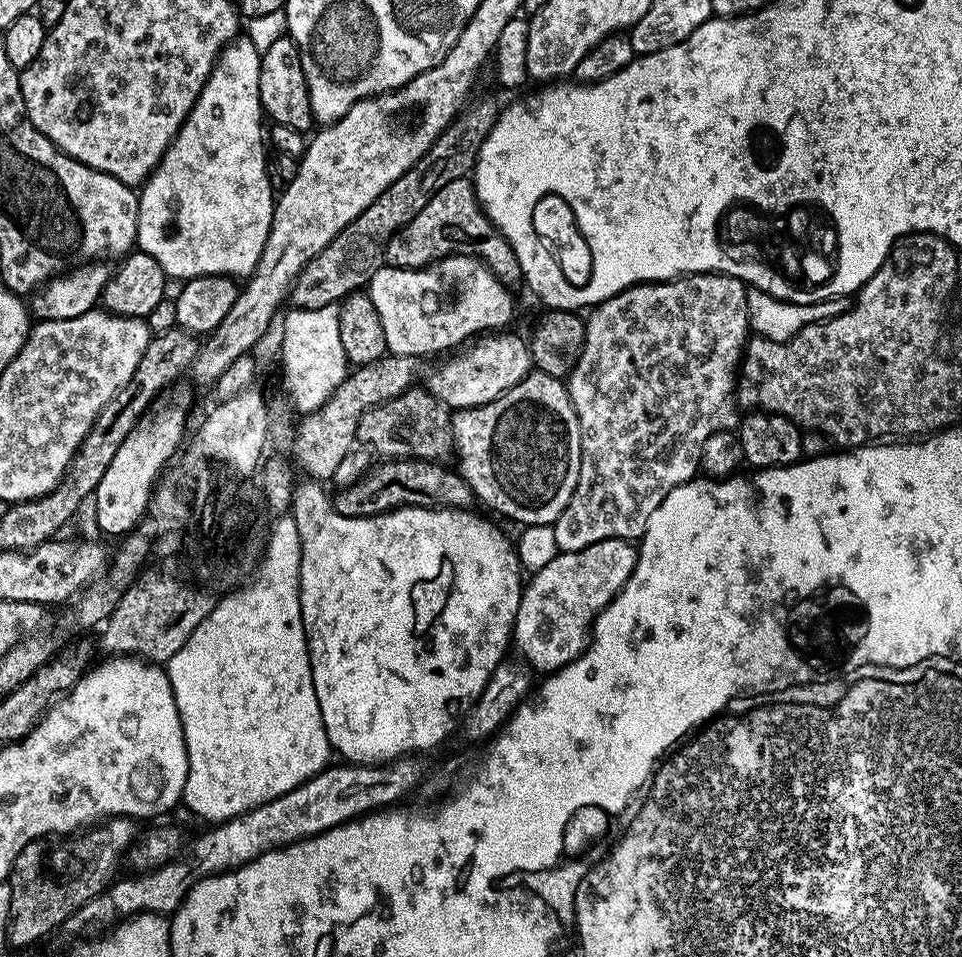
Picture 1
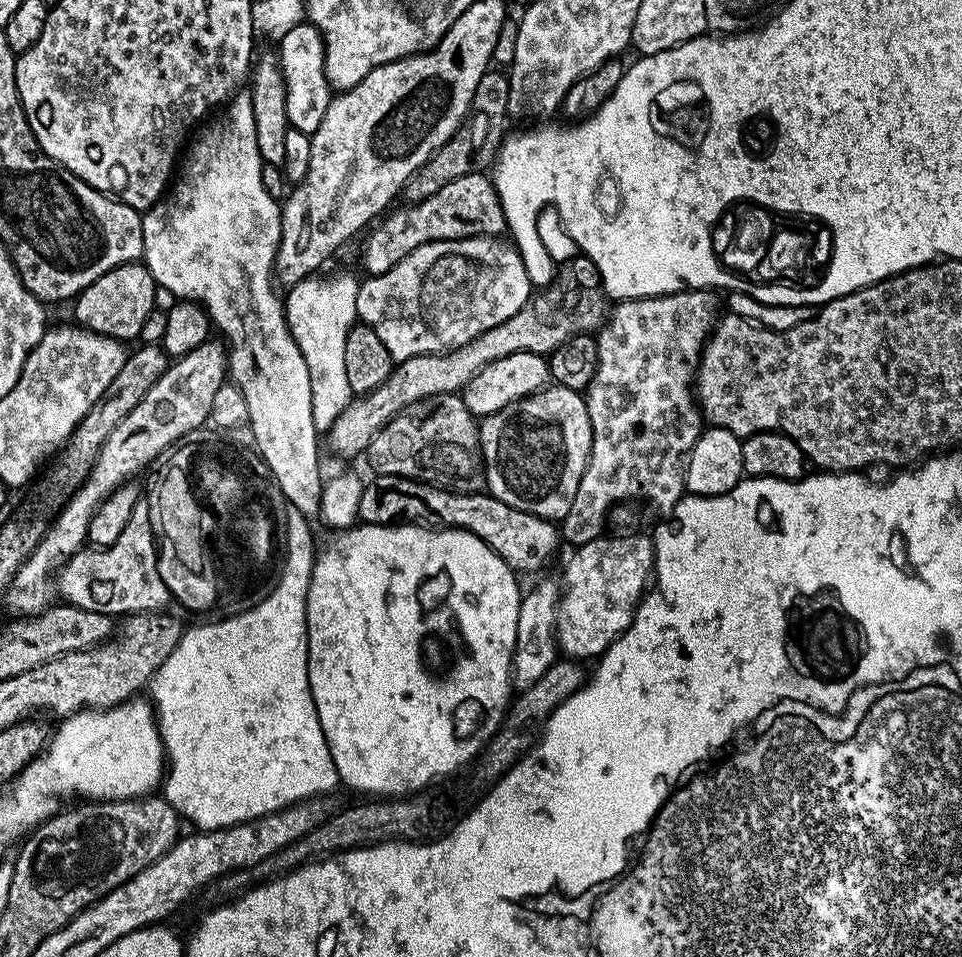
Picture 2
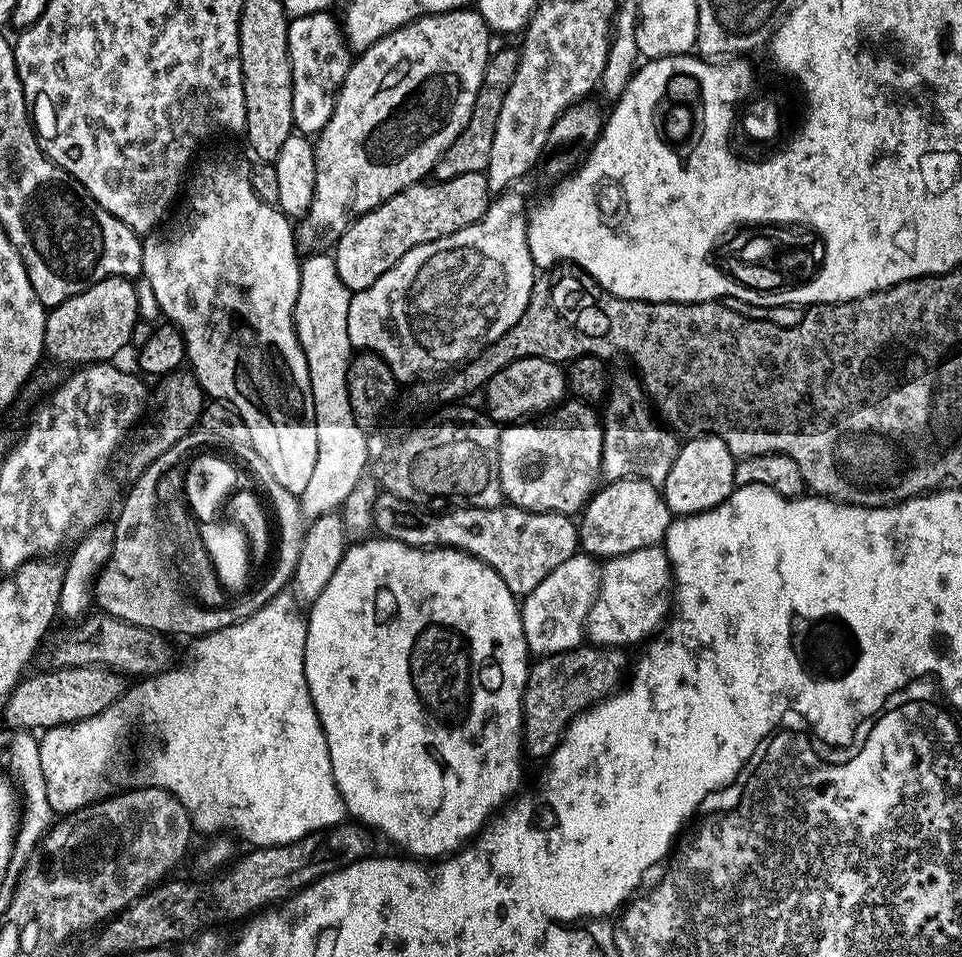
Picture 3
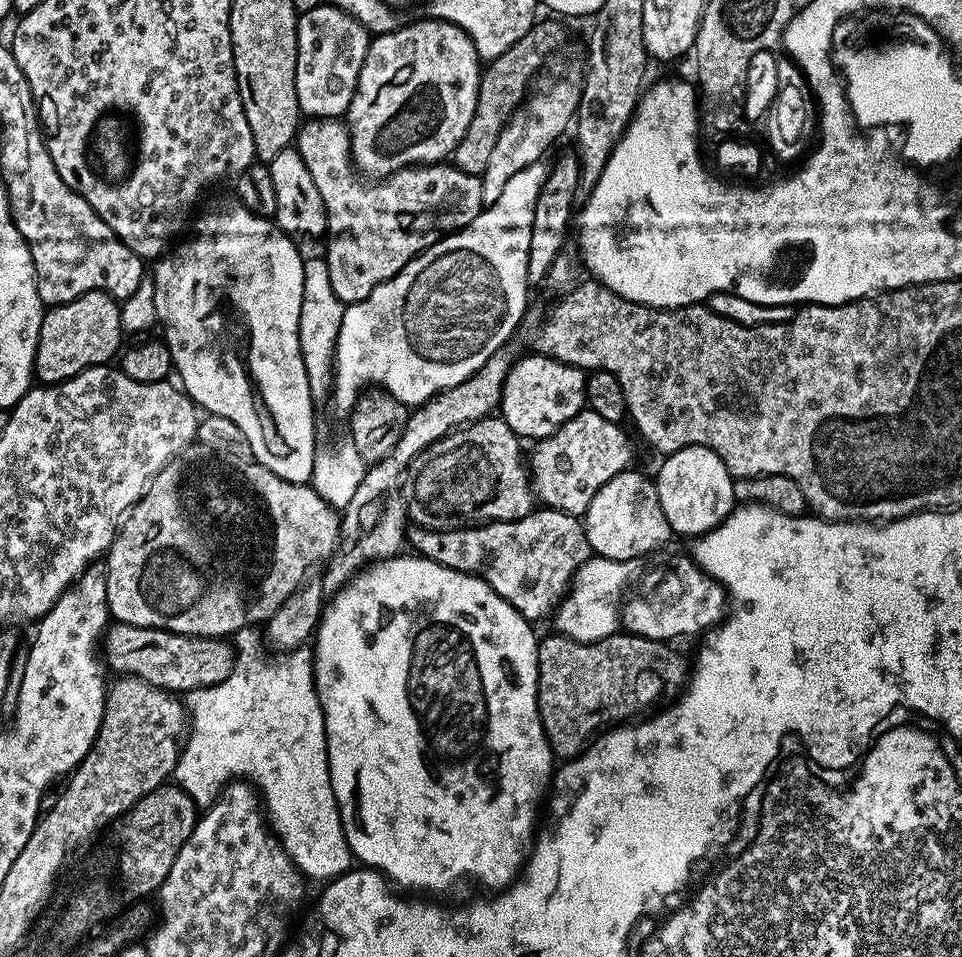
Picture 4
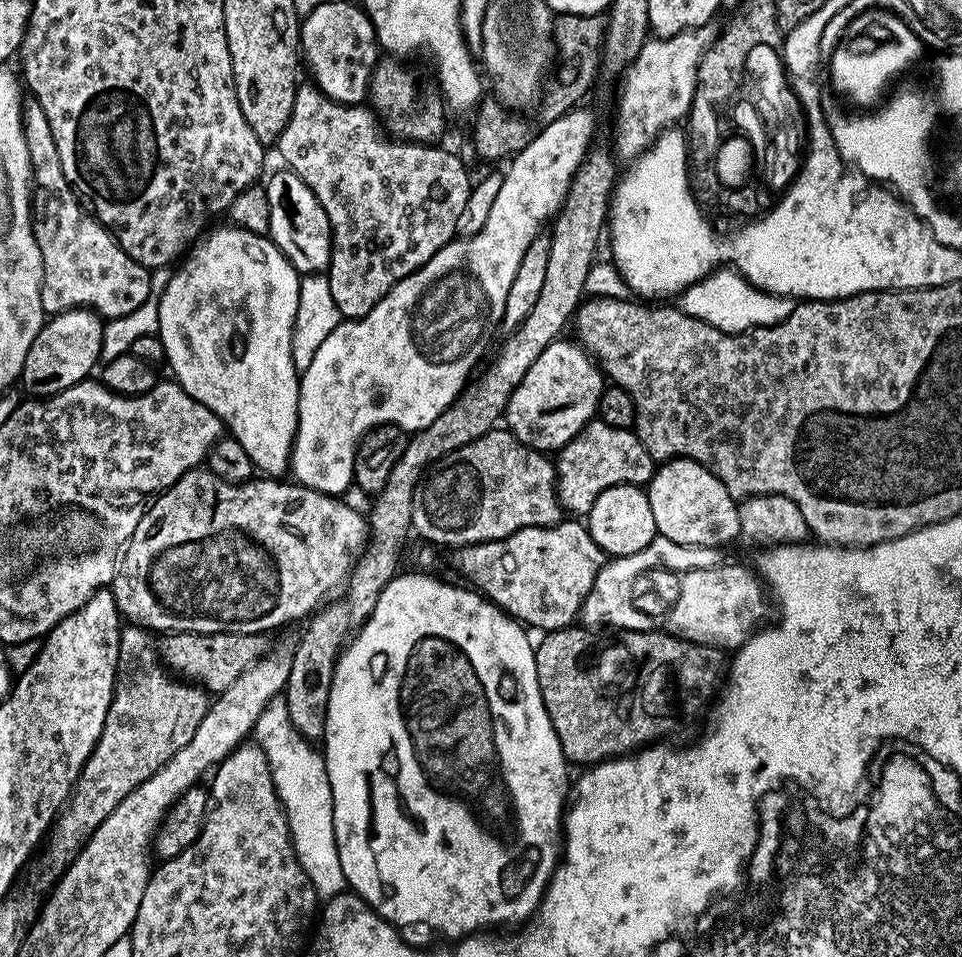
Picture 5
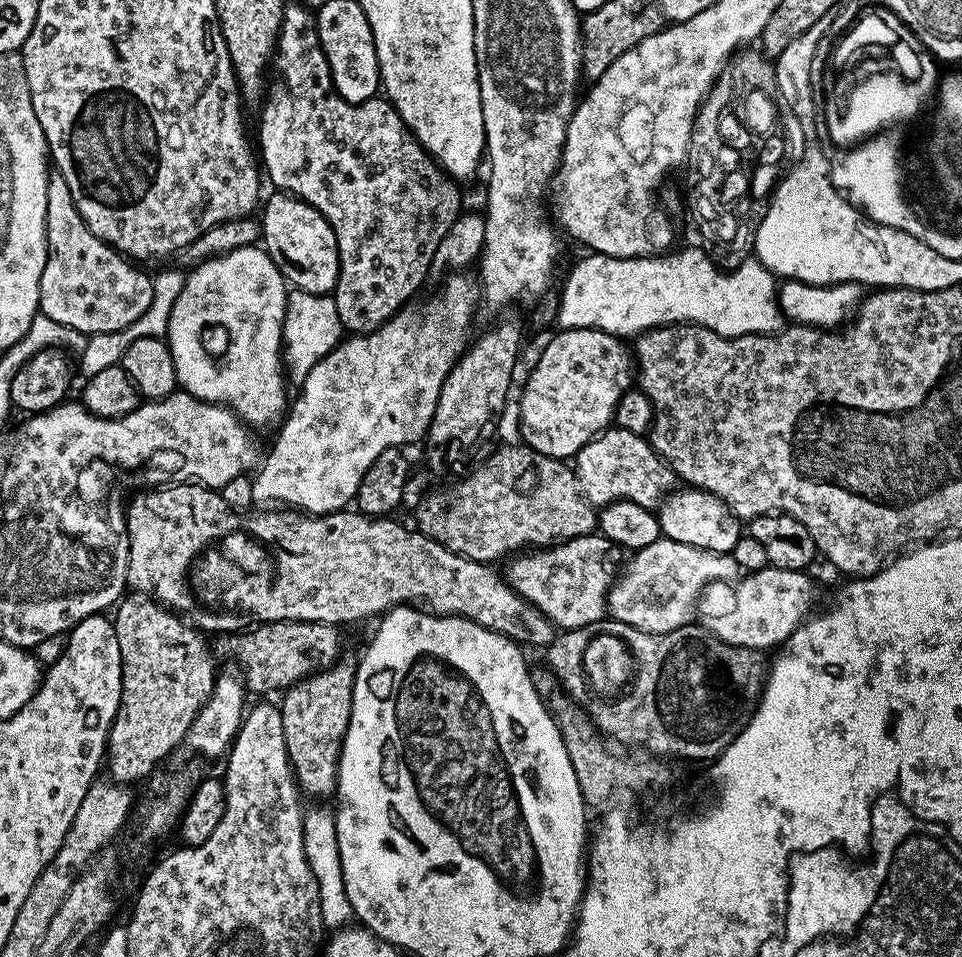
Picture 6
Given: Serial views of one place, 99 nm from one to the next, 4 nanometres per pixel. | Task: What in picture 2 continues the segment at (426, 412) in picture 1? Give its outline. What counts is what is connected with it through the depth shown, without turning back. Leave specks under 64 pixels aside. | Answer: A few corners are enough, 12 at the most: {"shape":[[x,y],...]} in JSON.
{"shape":[[463,395],[396,416],[370,442],[377,476],[483,492]]}

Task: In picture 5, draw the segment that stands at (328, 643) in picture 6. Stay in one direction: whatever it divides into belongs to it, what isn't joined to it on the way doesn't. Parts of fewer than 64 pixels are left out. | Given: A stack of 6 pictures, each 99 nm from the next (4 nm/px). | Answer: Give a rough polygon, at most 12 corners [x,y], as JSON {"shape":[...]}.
{"shape":[[170,632],[169,672],[226,691],[269,651],[255,632]]}

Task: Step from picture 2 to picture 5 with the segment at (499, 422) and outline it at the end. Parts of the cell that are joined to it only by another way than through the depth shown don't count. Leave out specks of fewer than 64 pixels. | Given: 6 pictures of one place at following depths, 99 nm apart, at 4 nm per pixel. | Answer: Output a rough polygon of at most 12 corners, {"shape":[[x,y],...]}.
{"shape":[[593,419],[554,463],[563,511],[604,490],[647,485],[652,455],[635,431]]}

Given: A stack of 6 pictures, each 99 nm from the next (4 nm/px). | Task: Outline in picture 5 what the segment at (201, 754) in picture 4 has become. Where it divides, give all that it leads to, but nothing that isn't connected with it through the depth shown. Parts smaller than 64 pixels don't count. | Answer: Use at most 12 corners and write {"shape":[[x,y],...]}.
{"shape":[[280,698],[254,740],[317,897],[345,891],[323,751]]}

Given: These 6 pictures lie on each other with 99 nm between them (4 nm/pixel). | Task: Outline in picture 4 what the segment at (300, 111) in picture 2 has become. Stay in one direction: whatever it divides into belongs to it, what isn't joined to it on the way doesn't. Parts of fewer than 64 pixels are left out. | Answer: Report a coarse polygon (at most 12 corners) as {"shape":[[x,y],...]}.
{"shape":[[329,3],[299,13],[305,117],[347,113],[367,29]]}

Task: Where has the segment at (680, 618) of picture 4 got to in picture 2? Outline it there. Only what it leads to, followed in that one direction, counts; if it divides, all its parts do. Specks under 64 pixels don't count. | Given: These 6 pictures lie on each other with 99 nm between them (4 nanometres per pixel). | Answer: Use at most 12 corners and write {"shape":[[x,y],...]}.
{"shape":[[605,534],[564,568],[556,642],[588,662],[630,626],[651,535]]}

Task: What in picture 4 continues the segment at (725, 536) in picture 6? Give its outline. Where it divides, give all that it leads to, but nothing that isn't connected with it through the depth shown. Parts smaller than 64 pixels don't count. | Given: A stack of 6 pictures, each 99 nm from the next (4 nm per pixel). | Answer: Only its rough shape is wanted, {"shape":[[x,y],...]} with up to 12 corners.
{"shape":[[683,447],[654,481],[671,531],[695,538],[737,503],[717,452]]}

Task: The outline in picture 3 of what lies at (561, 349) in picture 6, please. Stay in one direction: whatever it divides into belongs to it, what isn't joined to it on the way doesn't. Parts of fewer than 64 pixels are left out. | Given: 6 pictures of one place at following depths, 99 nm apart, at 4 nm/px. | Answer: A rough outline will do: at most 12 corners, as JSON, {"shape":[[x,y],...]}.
{"shape":[[522,358],[483,389],[504,426],[551,413],[565,399],[555,360]]}

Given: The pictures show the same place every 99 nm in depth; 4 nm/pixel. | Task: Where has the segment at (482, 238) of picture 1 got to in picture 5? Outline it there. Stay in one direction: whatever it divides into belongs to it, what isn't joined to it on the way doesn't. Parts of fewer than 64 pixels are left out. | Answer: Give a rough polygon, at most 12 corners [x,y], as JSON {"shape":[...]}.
{"shape":[[297,87],[278,149],[370,314],[457,235],[474,180],[371,107]]}

